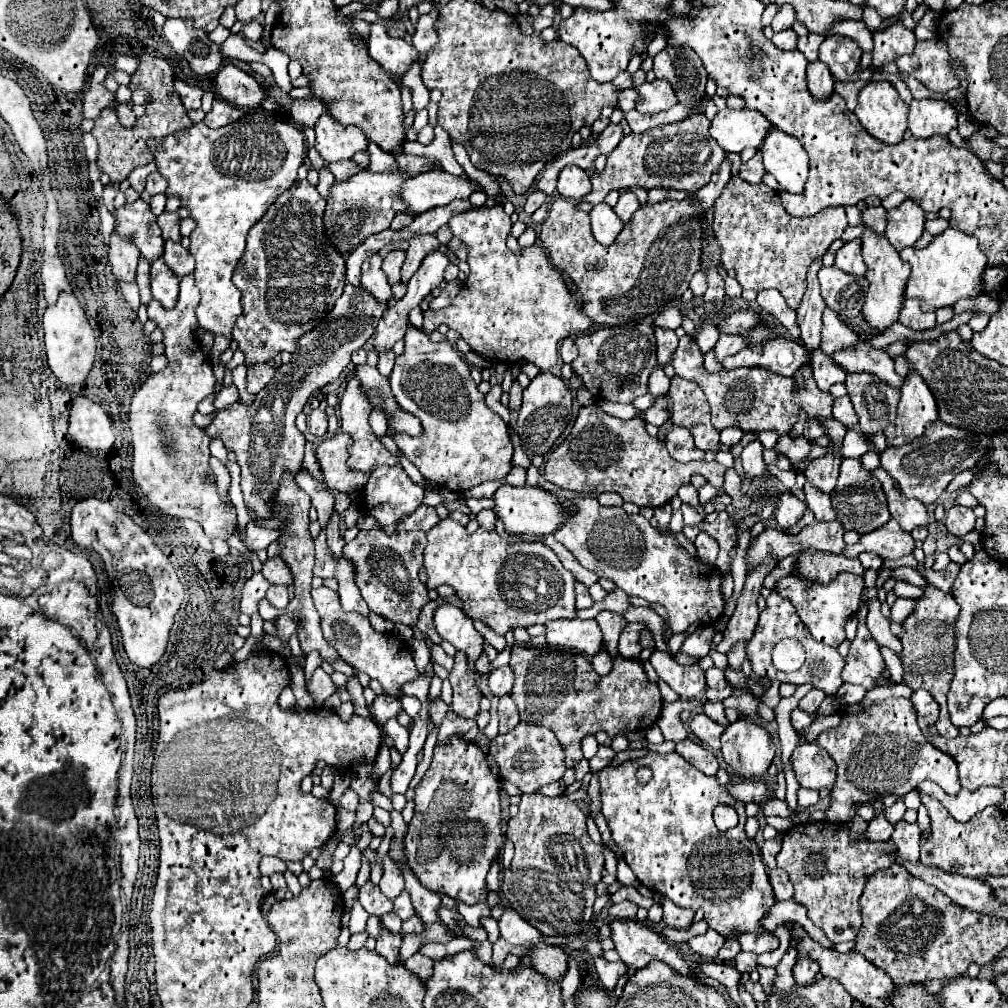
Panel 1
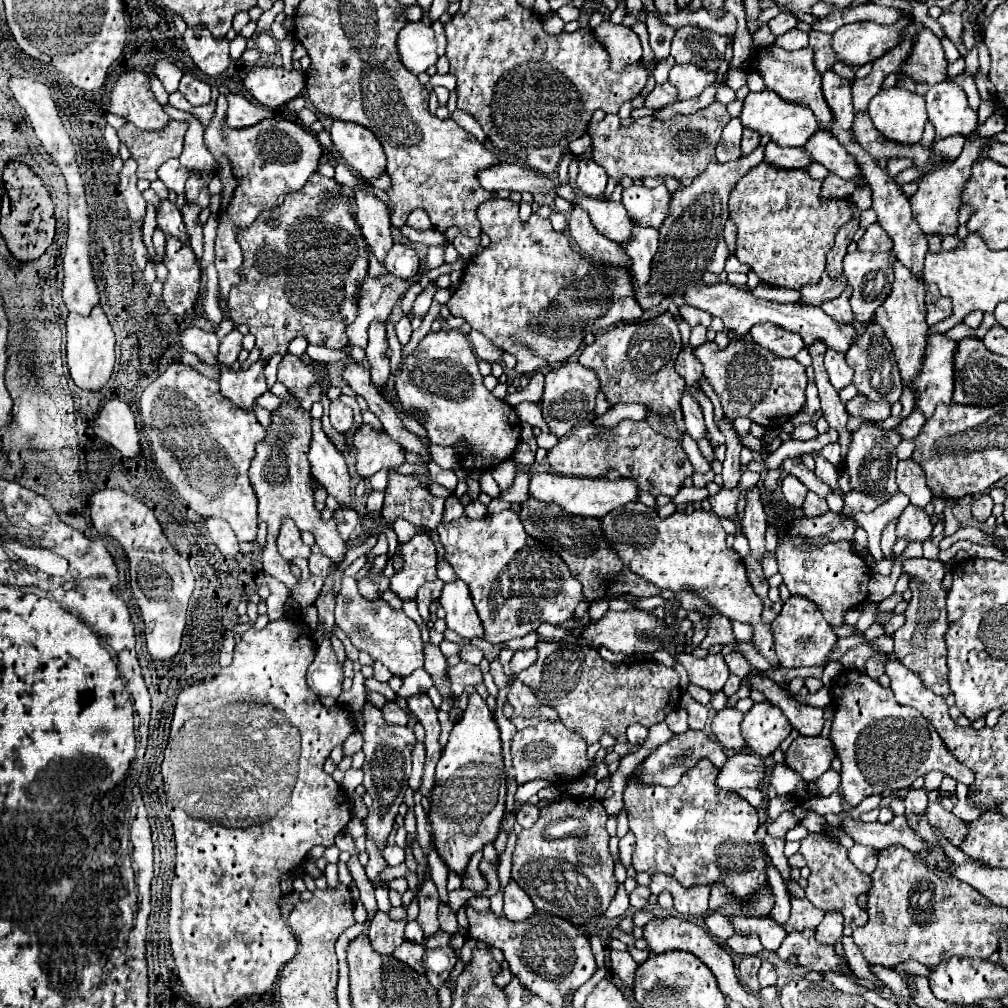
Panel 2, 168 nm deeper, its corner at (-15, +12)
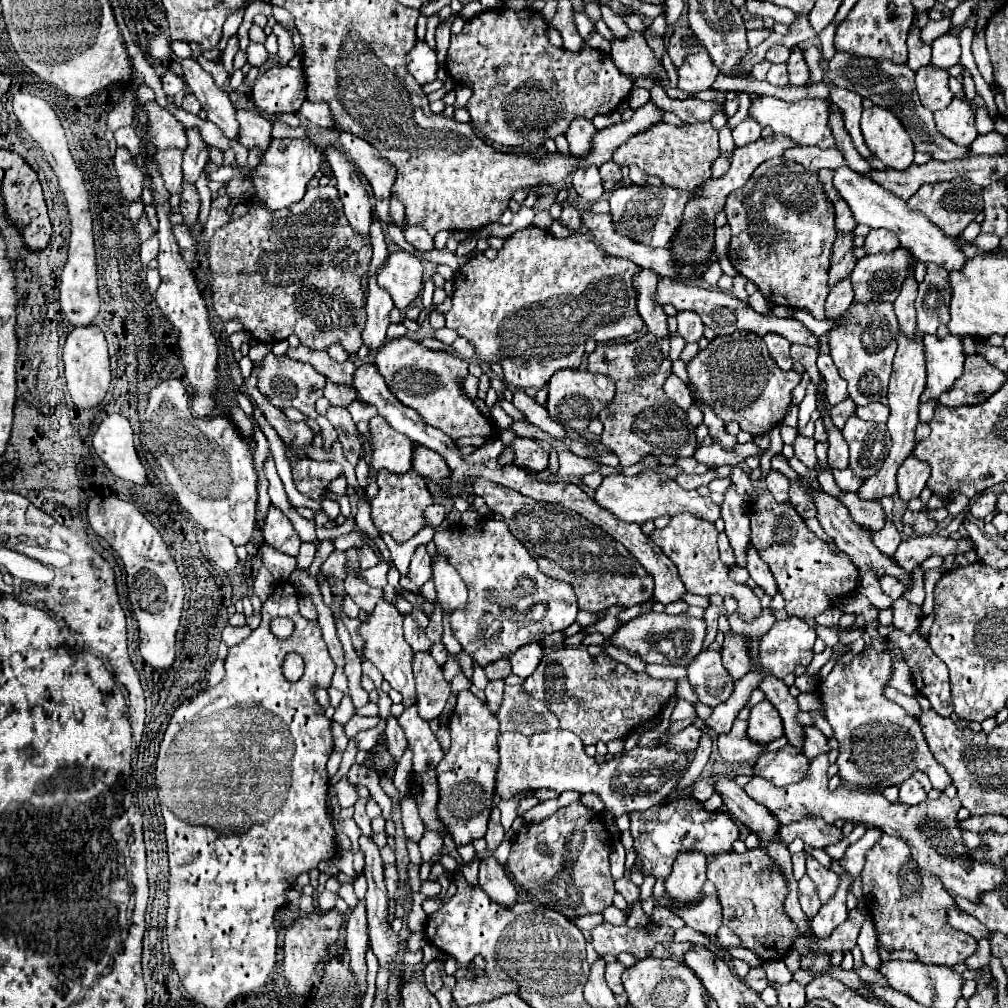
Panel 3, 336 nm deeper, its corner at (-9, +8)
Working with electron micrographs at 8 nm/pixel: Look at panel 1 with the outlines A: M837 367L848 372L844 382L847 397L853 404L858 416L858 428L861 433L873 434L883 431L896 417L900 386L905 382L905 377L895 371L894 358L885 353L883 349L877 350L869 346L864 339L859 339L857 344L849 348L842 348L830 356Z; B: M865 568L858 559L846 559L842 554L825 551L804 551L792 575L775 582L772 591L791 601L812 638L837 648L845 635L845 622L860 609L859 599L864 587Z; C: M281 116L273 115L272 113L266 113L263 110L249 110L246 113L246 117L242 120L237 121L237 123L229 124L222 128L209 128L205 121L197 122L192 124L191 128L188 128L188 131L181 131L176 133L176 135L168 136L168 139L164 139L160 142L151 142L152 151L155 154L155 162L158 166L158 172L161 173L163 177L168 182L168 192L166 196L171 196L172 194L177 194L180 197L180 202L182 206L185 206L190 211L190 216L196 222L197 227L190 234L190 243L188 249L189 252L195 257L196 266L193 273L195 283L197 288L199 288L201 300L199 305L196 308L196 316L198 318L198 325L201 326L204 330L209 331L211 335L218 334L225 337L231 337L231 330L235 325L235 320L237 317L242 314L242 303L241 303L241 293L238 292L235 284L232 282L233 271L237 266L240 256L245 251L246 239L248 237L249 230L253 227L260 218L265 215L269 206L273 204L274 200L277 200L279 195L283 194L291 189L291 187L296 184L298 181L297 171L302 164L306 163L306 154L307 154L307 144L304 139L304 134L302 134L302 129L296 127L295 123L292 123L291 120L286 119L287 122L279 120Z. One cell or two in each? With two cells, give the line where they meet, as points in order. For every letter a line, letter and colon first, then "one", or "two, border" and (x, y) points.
A: two, border (848, 373), (852, 371), (871, 372), (899, 388)
B: two, border (793, 574), (821, 583), (829, 583), (841, 572), (854, 573), (863, 578)
C: one

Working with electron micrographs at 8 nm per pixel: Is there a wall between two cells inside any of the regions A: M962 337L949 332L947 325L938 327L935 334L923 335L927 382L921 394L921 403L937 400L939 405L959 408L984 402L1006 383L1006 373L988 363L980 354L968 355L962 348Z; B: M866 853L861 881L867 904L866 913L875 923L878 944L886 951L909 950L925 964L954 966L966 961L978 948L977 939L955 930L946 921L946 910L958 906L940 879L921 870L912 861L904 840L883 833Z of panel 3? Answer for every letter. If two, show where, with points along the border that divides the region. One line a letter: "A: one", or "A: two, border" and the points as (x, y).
A: two, border (966, 355), (962, 373), (953, 382), (952, 387), (944, 391), (937, 398), (937, 401)
B: one

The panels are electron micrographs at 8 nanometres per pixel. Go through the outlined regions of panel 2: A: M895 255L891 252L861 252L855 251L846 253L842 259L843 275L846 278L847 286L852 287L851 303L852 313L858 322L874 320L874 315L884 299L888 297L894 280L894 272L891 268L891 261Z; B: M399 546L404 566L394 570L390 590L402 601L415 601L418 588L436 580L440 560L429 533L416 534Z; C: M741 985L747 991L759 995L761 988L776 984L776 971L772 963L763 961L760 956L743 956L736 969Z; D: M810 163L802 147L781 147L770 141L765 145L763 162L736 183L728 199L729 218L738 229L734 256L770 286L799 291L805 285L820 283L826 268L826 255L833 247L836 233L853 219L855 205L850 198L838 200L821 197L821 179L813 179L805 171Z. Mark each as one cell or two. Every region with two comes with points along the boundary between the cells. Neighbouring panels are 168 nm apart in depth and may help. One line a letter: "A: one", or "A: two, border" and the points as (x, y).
A: one
B: one
C: two, border (763, 961), (757, 969), (757, 980), (761, 987)
D: two, border (763, 162), (782, 168), (804, 169)

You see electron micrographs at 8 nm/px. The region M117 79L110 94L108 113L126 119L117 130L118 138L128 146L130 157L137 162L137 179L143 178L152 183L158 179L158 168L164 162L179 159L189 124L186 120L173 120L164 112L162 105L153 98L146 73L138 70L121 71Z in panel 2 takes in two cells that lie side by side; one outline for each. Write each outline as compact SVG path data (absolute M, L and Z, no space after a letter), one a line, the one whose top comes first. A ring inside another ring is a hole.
M121 71L117 79L110 94L109 114L125 118L139 130L159 131L167 127L171 117L153 98L146 73Z
M171 119L168 120L167 127L159 131L144 131L139 130L134 124L126 121L124 125L117 130L120 142L128 146L130 157L137 162L137 179L143 178L152 183L158 179L158 168L160 168L164 162L171 159L179 159L188 126L189 124L186 120L179 122L178 120Z

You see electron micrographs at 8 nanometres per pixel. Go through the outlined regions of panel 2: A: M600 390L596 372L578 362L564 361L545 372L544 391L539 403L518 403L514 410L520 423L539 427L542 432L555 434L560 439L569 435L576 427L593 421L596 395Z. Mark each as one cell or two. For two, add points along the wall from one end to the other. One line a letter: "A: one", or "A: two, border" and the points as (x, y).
A: two, border (539, 403), (541, 416), (550, 432)

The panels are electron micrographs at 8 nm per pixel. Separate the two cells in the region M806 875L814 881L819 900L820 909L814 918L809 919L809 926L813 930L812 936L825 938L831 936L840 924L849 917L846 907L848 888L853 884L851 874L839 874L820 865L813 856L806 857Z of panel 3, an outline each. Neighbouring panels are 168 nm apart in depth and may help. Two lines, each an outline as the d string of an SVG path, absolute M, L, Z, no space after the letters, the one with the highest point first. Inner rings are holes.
M807 855L805 865L807 868L806 875L814 881L819 900L821 903L827 902L834 895L835 888L838 886L839 874L826 869L810 855Z
M847 873L839 876L839 883L835 888L834 895L827 902L821 903L816 916L809 919L809 926L813 930L812 936L817 938L831 936L833 932L836 932L837 927L846 921L849 917L846 897L851 884L853 884L851 874Z

